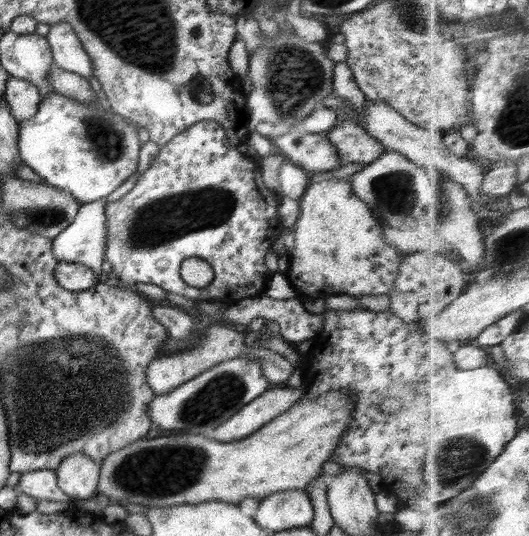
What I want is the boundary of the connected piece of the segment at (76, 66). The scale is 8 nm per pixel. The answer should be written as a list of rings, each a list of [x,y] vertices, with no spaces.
[[[66,22],[52,24],[45,37],[49,42],[55,66],[90,80],[90,76],[93,76],[92,63],[72,26]]]

